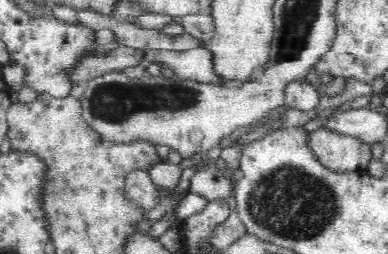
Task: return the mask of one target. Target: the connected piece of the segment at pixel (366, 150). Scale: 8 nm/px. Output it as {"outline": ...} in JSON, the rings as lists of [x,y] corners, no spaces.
{"outline":[[[322,126],[311,132],[309,145],[319,162],[337,173],[359,171],[372,162],[371,145],[329,127]]]}

